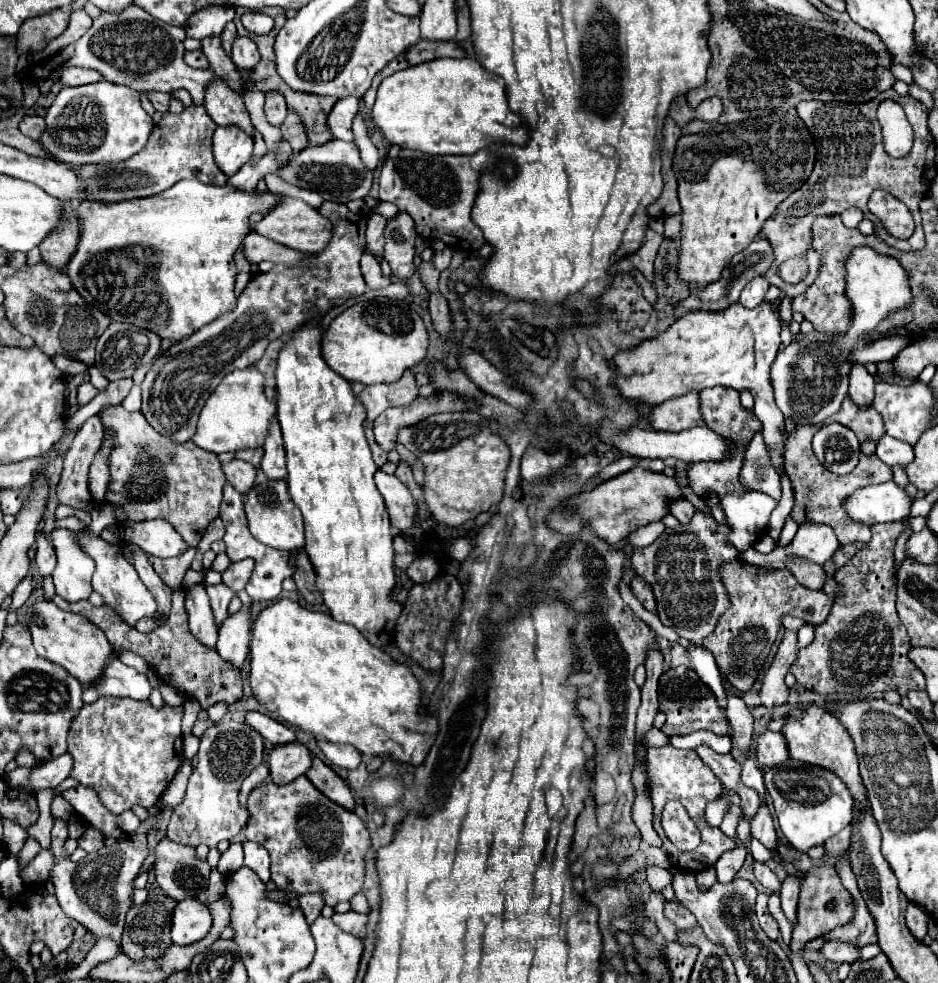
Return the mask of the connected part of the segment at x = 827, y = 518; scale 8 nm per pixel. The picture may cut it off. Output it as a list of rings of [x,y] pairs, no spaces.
[[[796,426],[796,432],[792,436],[788,436],[786,476],[790,478],[792,492],[794,492],[794,508],[792,508],[790,516],[796,524],[822,522],[822,524],[832,526],[840,544],[864,544],[866,546],[870,542],[870,528],[852,522],[842,508],[842,500],[846,496],[850,496],[850,492],[854,492],[856,488],[892,480],[892,470],[890,470],[890,466],[882,464],[882,460],[876,454],[870,454],[870,456],[860,454],[860,460],[858,460],[854,472],[850,472],[846,476],[834,476],[830,470],[822,468],[818,464],[818,458],[814,456],[812,439],[816,430],[819,430],[819,426]]]

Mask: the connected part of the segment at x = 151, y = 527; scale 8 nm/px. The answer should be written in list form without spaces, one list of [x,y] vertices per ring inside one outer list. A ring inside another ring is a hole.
[[[162,518],[144,520],[144,522],[126,522],[124,538],[136,542],[142,550],[158,558],[172,558],[188,548],[188,544],[182,540],[176,528]]]

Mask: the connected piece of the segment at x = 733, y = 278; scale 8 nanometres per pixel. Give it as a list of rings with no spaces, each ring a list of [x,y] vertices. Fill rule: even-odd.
[[[758,236],[748,248],[744,248],[742,252],[738,252],[738,254],[732,258],[730,266],[722,272],[722,278],[720,278],[718,282],[708,284],[708,286],[702,288],[702,290],[692,290],[692,294],[678,306],[676,314],[682,314],[684,308],[688,308],[688,310],[714,310],[714,312],[728,308],[730,304],[738,302],[738,296],[740,296],[742,288],[744,288],[754,276],[762,276],[762,274],[768,272],[768,268],[770,268],[772,262],[774,262],[774,250],[770,248],[770,242],[768,242],[764,236]]]

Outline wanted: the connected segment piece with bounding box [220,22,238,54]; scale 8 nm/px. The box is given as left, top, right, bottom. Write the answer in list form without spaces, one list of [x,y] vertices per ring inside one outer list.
[[[228,22],[226,24],[226,28],[224,28],[224,32],[222,32],[222,46],[224,46],[224,50],[226,50],[226,54],[230,54],[230,48],[232,48],[232,42],[236,40],[236,26],[234,26],[234,22]]]

